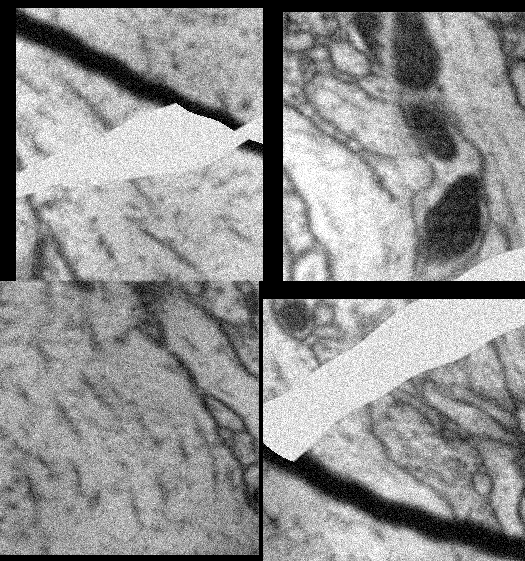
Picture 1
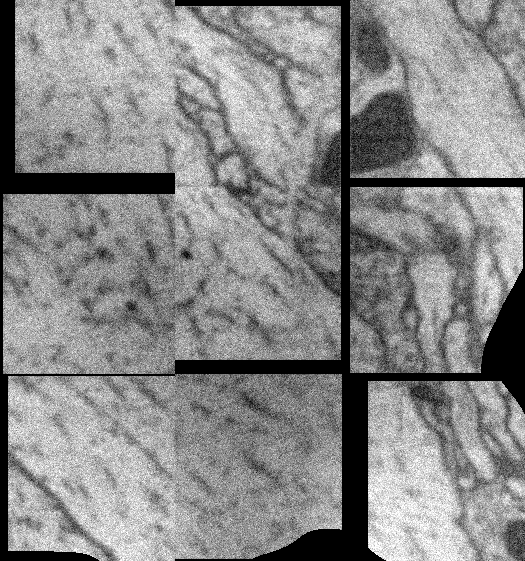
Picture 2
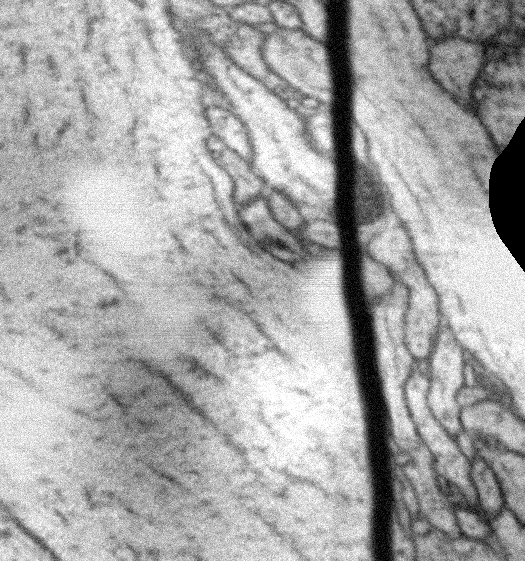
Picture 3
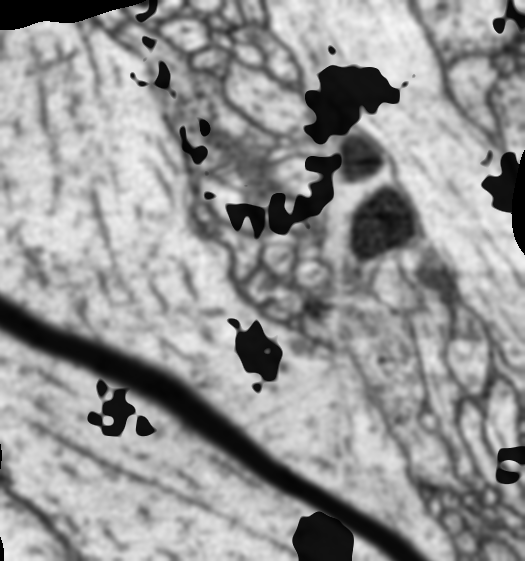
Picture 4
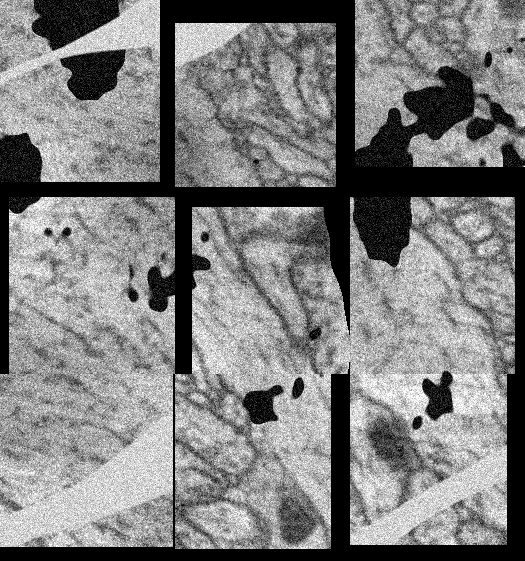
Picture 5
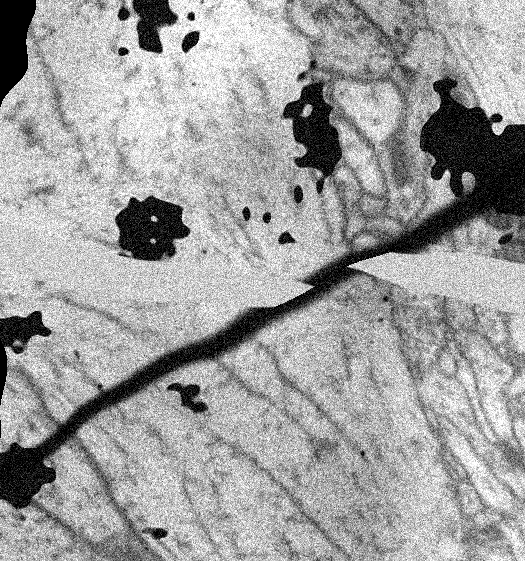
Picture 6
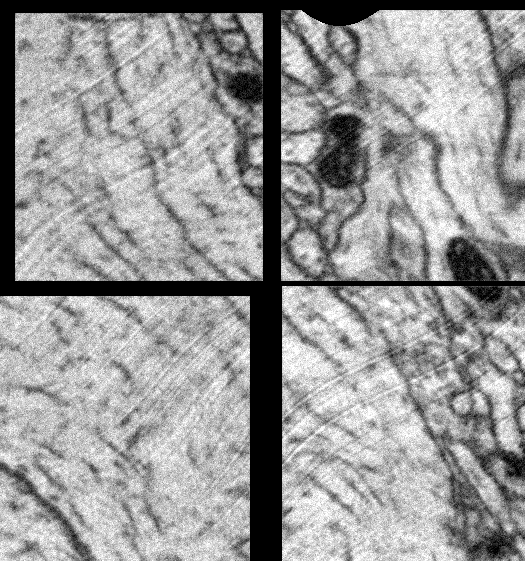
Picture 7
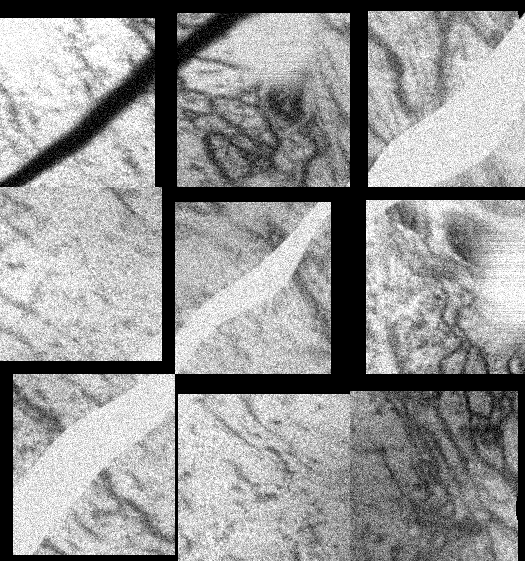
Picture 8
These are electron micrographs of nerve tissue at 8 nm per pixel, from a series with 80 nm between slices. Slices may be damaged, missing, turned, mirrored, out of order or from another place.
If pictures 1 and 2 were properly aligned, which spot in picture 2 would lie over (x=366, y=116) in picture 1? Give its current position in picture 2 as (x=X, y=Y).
(x=302, y=37)

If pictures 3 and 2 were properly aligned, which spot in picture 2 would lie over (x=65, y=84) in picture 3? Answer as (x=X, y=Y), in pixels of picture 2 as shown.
(x=43, y=37)

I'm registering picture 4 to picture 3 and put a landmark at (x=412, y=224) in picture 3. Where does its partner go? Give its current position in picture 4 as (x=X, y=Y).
(x=445, y=243)

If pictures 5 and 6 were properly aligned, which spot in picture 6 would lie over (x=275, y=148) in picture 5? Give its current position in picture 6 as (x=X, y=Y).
(x=484, y=474)

